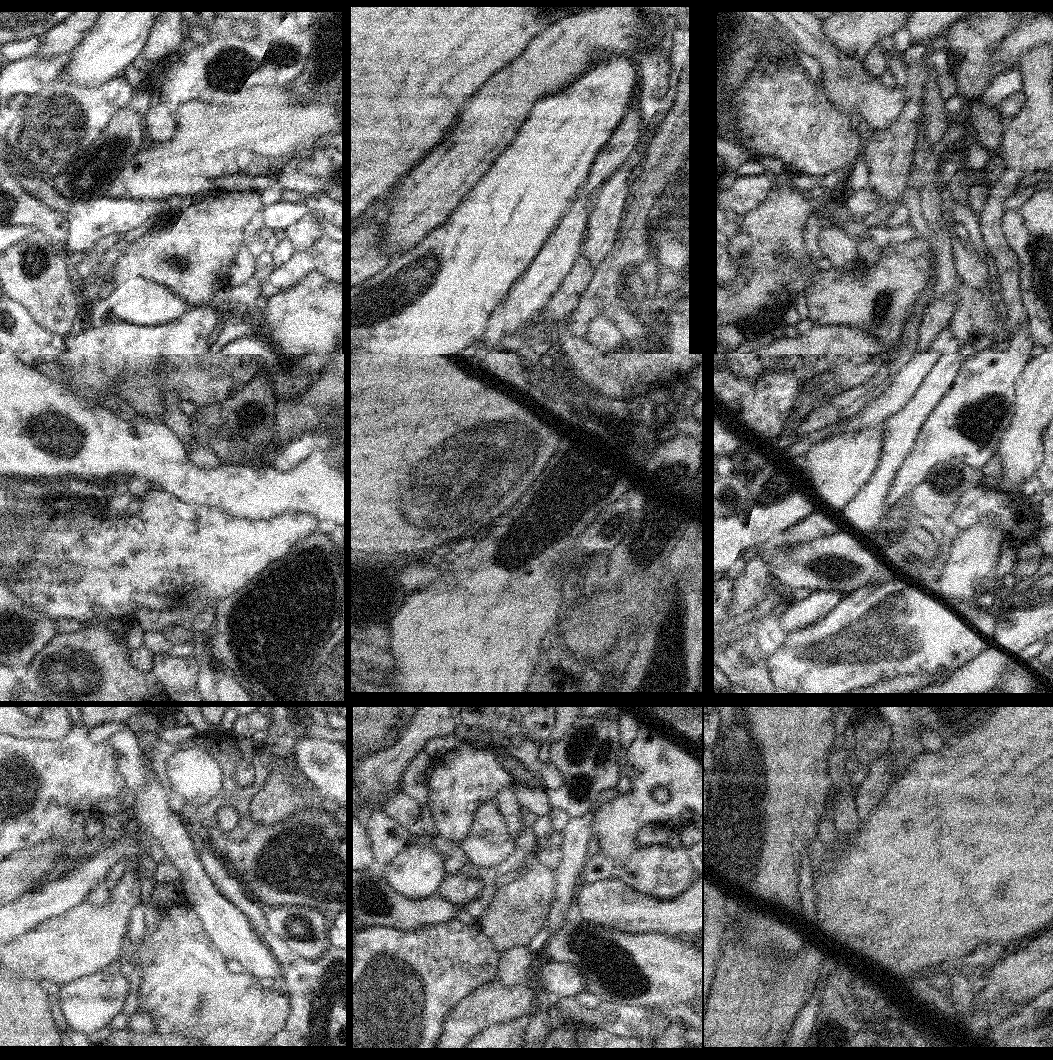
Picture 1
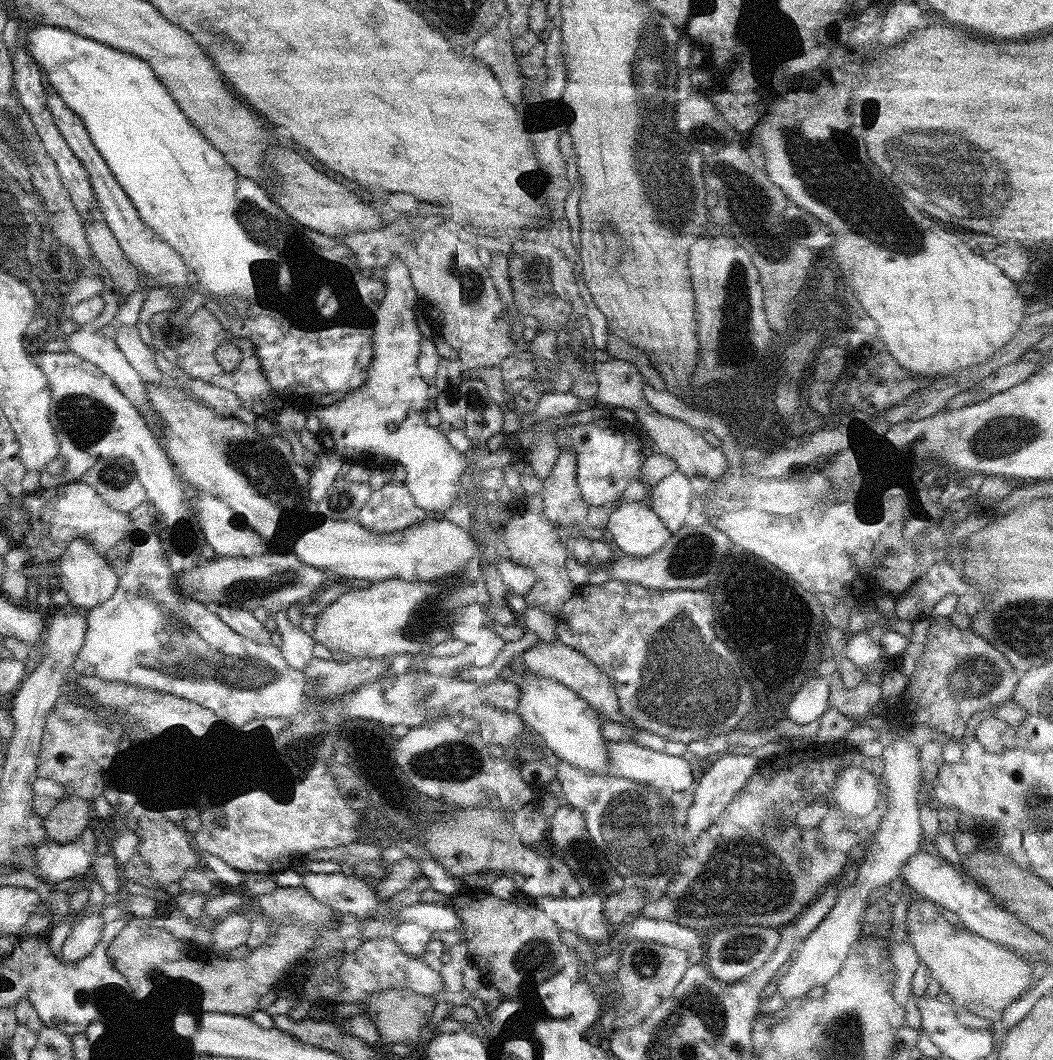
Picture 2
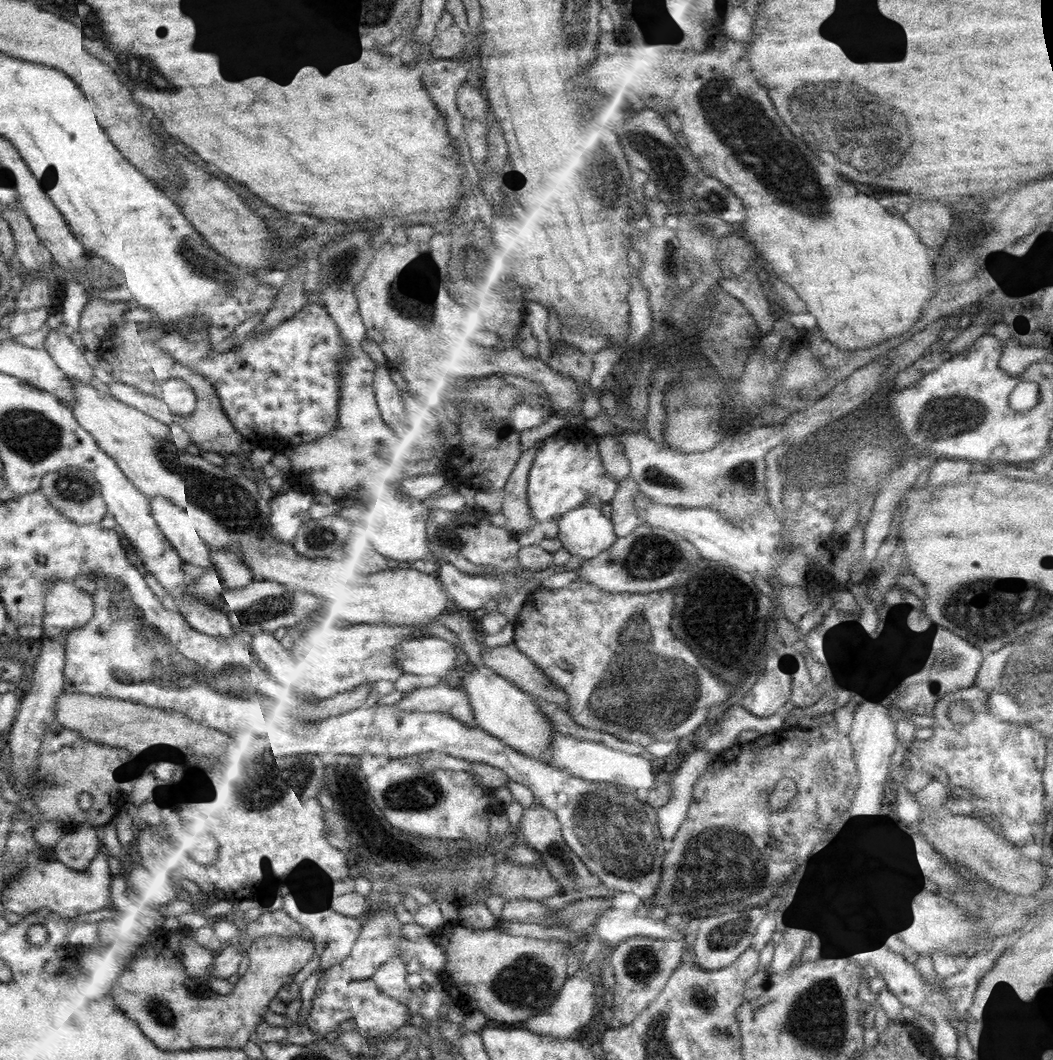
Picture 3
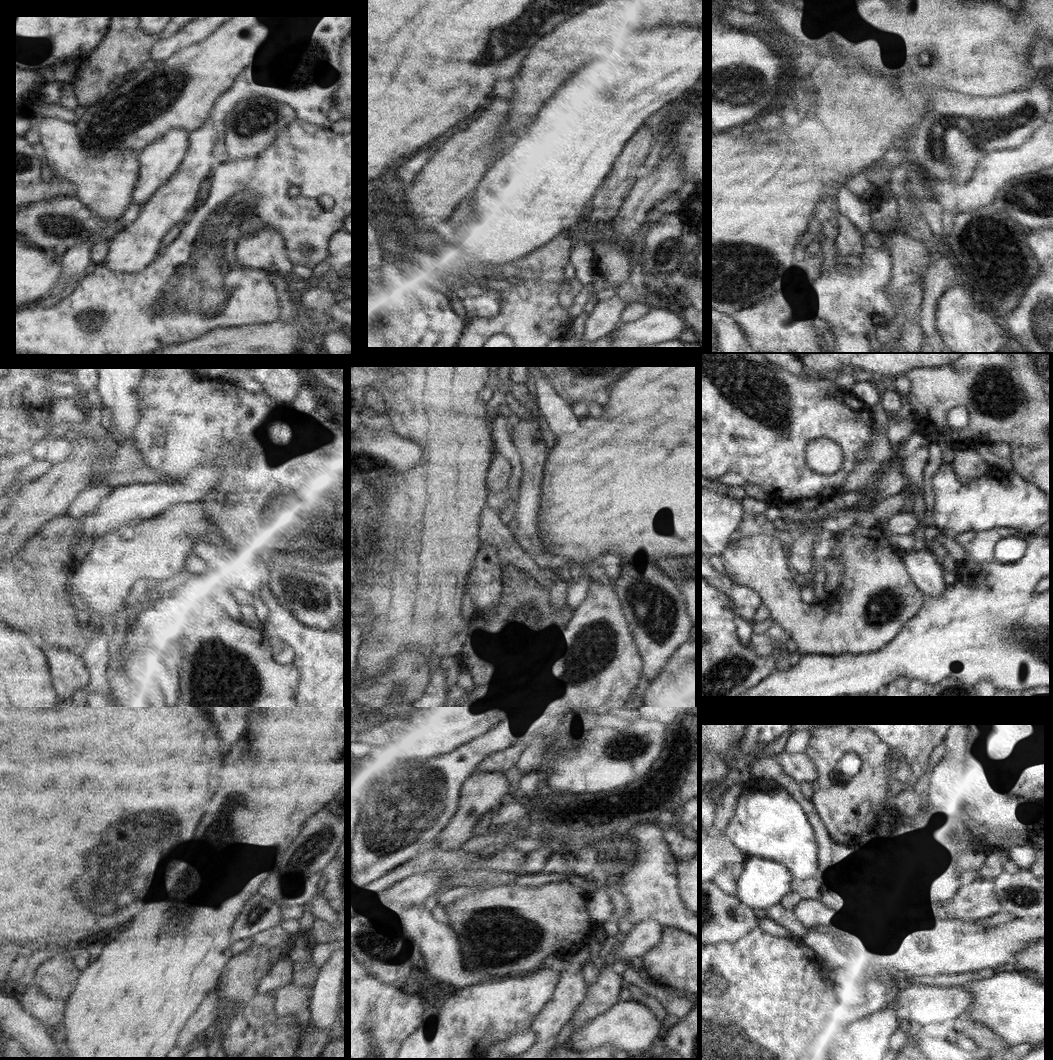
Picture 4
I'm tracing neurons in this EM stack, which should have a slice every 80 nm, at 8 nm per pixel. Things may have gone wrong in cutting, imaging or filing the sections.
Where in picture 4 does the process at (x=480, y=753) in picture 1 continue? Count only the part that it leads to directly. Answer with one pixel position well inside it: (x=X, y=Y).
(x=768, y=822)

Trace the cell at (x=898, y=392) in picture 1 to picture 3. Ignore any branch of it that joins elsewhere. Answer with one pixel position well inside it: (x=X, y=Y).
(x=71, y=360)

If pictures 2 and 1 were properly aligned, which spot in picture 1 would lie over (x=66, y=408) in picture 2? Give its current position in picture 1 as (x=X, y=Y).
(x=999, y=405)

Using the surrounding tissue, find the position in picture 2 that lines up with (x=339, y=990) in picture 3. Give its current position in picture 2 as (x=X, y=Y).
(x=367, y=972)

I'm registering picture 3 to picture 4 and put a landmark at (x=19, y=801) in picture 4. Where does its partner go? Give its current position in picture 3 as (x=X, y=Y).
(x=949, y=60)

